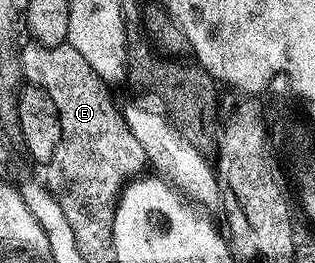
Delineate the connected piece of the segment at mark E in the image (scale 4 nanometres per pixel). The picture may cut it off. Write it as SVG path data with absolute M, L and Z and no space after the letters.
M27 42L20 49L20 73L26 83L47 92L61 126L61 139L55 150L65 172L75 182L103 178L103 188L122 188L127 178L140 175L147 166L146 154L124 120L120 107L113 104L108 85L100 79L77 50L64 42L45 46Z

